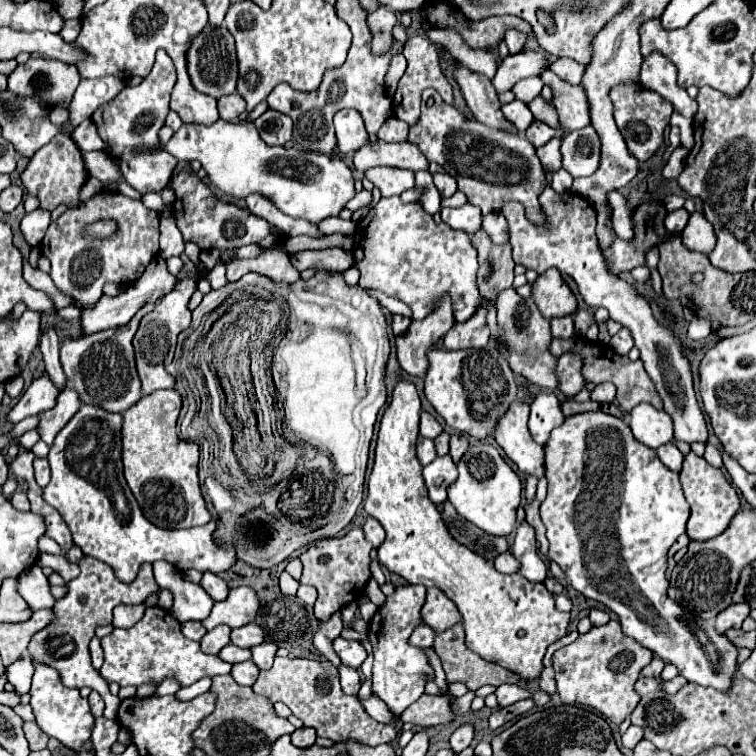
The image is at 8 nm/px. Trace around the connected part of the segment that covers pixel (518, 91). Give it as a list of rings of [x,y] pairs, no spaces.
[[[530,77],[530,79],[522,79],[520,83],[516,83],[512,87],[516,99],[530,103],[534,97],[540,95],[540,77]]]

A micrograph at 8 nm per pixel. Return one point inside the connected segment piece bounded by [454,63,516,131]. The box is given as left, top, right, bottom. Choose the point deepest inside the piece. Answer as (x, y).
(478, 91)

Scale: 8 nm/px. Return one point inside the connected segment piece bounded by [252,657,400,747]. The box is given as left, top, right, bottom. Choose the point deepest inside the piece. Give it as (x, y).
(311, 689)

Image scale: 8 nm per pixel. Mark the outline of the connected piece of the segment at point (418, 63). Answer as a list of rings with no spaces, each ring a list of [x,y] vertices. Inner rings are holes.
[[[412,37],[406,41],[406,49],[404,49],[404,57],[408,61],[408,69],[402,75],[396,95],[394,95],[394,115],[402,121],[406,121],[408,125],[416,125],[418,117],[420,117],[420,95],[426,87],[432,87],[440,93],[440,97],[446,103],[452,103],[452,87],[446,81],[442,69],[440,69],[440,57],[438,51],[434,49],[434,45],[426,39],[426,37]]]

